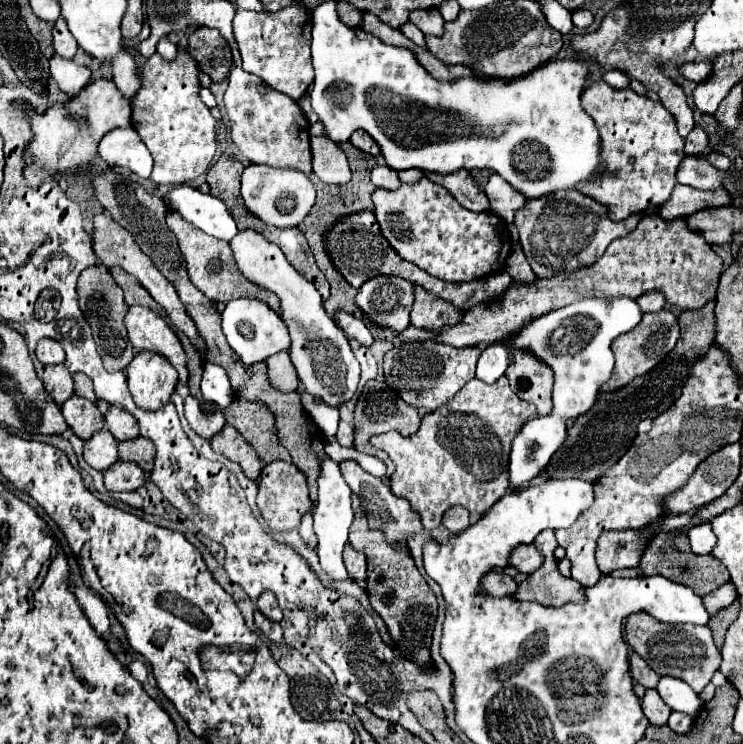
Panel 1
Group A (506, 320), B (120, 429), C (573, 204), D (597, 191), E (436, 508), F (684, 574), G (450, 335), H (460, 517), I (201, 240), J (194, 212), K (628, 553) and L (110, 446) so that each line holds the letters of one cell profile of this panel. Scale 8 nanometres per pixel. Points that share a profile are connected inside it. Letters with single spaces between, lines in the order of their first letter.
A G
B
C
D
E
F
H
I
J
K
L

